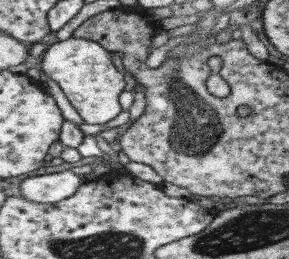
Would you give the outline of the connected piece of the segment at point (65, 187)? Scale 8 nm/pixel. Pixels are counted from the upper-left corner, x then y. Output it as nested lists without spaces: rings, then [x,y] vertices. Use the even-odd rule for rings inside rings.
[[[67,169],[44,175],[27,177],[19,185],[21,197],[38,203],[53,204],[69,198],[86,180]]]

